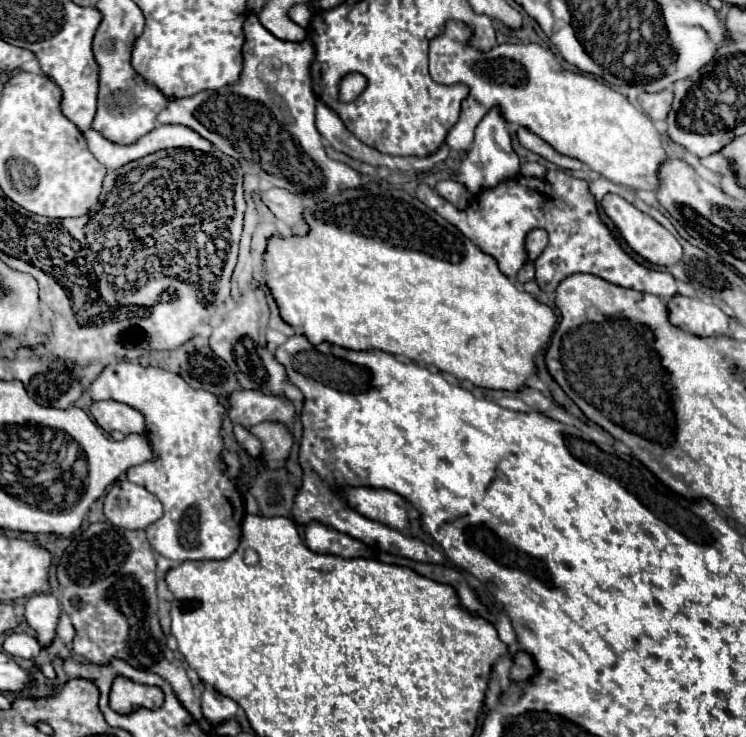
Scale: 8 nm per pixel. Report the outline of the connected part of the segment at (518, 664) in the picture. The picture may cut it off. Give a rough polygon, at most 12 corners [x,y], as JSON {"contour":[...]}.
{"contour":[[517,650],[509,680],[527,682],[537,676],[531,654]]}

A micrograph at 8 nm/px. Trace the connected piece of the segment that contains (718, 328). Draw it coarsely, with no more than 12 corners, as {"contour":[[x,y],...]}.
{"contour":[[701,298],[667,300],[669,322],[699,336],[729,336],[729,316]]}

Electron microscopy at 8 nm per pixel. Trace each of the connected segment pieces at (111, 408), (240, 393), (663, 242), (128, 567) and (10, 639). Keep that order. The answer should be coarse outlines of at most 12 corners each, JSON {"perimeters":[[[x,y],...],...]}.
{"perimeters":[[[115,400],[93,402],[105,432],[145,432],[143,414]],[[255,390],[229,396],[229,418],[245,428],[263,420],[291,424],[287,398]],[[617,194],[603,208],[645,260],[673,266],[683,250],[657,220]],[[89,524],[57,564],[73,652],[165,678],[201,720],[159,624],[145,530]],[[9,634],[3,648],[9,654],[35,658],[39,642],[29,634]]]}

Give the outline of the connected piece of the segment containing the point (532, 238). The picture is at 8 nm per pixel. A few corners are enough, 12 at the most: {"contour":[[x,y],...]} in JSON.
{"contour":[[529,230],[525,250],[529,260],[537,260],[549,238],[545,230]]}

